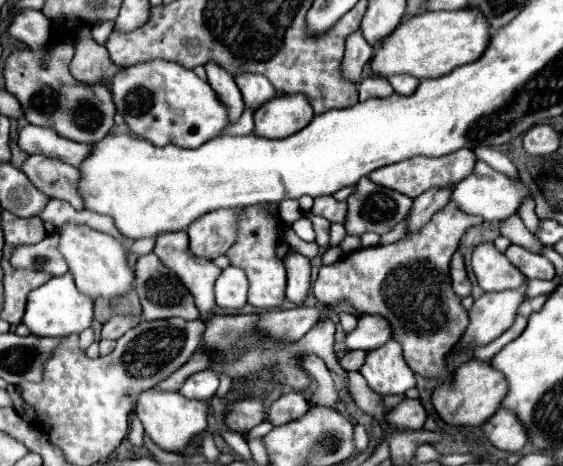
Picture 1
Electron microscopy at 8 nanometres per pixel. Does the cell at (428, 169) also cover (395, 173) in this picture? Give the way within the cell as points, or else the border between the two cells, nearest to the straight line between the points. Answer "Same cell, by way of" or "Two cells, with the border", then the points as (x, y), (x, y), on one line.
Same cell, by way of (411, 168)

